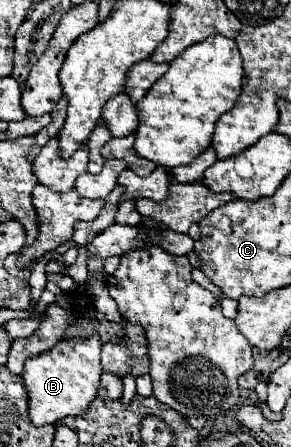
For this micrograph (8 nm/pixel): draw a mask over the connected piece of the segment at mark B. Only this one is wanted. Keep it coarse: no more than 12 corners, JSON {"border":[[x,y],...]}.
{"border":[[99,336],[25,362],[29,420],[83,416],[101,378]]}

